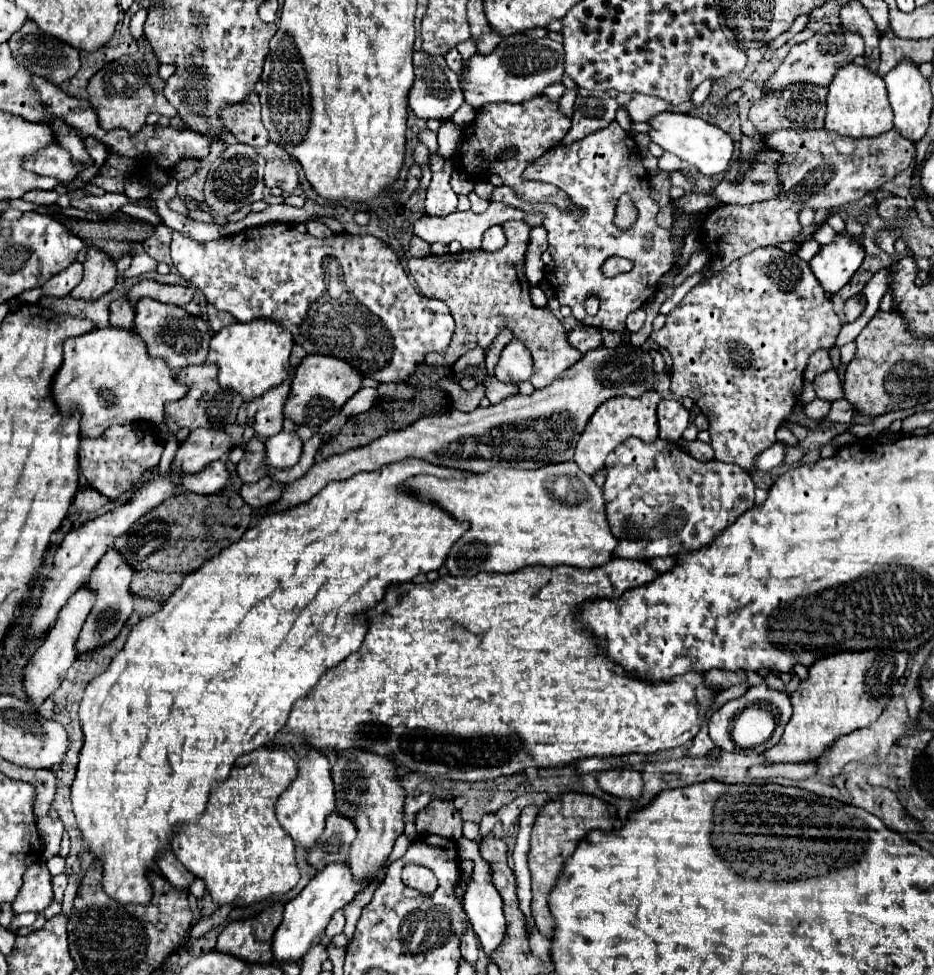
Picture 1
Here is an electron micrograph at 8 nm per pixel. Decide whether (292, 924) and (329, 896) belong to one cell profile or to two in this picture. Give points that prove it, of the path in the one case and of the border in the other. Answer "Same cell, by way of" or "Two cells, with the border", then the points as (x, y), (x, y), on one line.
Same cell, by way of (309, 910)

